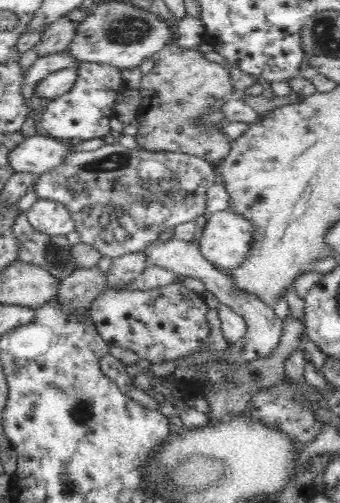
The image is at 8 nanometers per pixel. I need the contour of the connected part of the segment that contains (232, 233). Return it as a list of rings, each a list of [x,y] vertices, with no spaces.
[[[226,209],[211,214],[198,244],[207,261],[218,270],[229,271],[246,258],[253,236],[254,225],[242,215]]]

